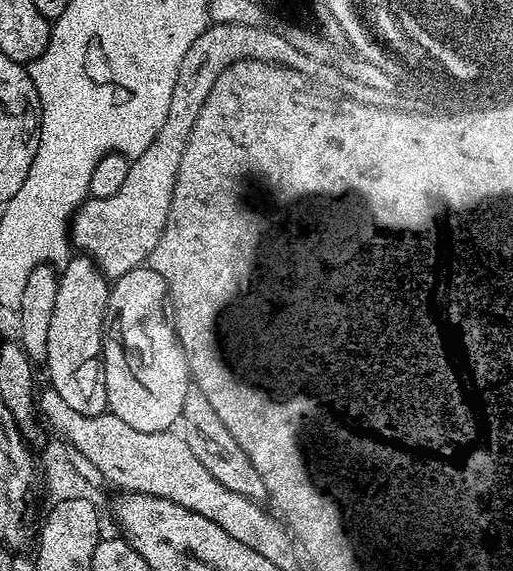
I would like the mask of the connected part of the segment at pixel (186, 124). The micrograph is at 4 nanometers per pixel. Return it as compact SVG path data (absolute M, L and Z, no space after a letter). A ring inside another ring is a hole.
M219 22L206 26L203 33L187 48L187 56L179 64L179 76L175 80L175 92L171 92L171 108L167 110L167 120L163 128L155 136L155 140L143 153L137 155L129 164L127 180L123 180L123 188L115 192L115 196L106 198L88 197L82 202L80 209L74 214L71 223L71 242L77 246L82 255L88 256L96 262L106 279L112 280L131 272L136 266L146 265L149 255L153 253L155 244L163 236L163 228L169 219L171 200L175 192L175 184L179 176L179 164L183 160L183 152L187 148L187 140L191 136L191 128L195 128L195 120L199 120L199 112L211 92L215 88L215 80L223 76L231 64L249 59L270 62L276 66L285 66L289 70L302 73L313 79L326 77L326 65L320 57L312 58L305 50L300 50L292 38L286 38L280 29L273 30L272 25L252 26L251 24L235 24L234 22Z

